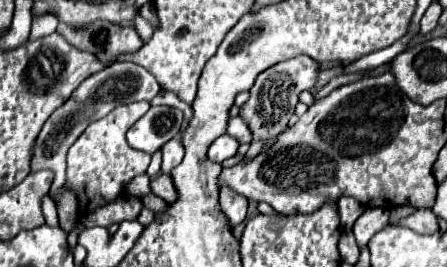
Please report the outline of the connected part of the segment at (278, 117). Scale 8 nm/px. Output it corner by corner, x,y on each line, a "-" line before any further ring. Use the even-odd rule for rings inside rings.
307,55
301,57
293,57
289,61
277,63
269,69
265,69
255,85
251,87
251,97
249,101
241,107
241,119
245,119
245,123
249,125
251,133
253,133
253,141
263,139
265,143
271,143
281,131
287,129
287,121
293,115
295,105
299,103
299,93
305,89
311,89
315,85
319,73
319,65
313,59
307,59

